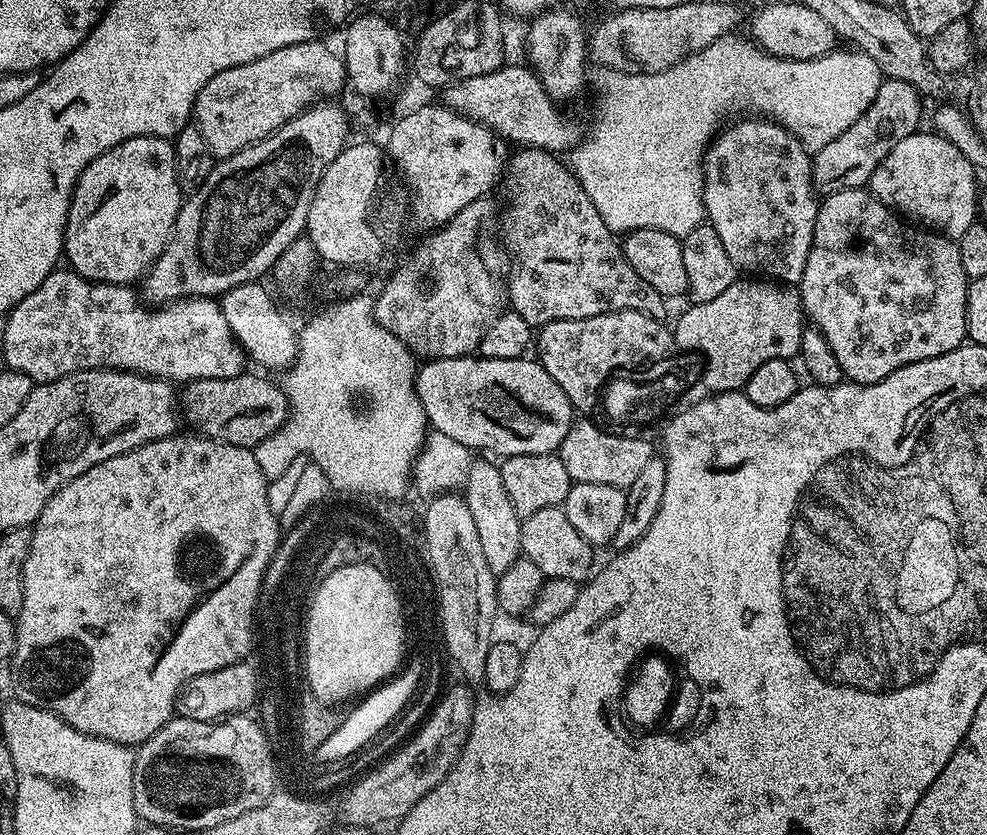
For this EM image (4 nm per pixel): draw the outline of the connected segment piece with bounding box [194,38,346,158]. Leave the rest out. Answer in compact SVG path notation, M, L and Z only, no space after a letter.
M317 38L298 42L294 46L282 46L254 62L246 62L242 66L234 66L230 70L222 70L222 74L214 74L206 86L196 95L194 109L194 126L202 134L207 151L216 158L233 156L251 144L273 136L286 122L293 120L299 112L321 103L325 98L332 98L335 92L346 88L344 61L339 51L331 52L324 45L323 39Z

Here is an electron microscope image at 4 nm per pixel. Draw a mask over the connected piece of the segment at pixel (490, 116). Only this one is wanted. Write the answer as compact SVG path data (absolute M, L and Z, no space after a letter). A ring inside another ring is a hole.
M508 62L490 74L456 80L443 89L443 103L466 118L485 124L505 141L513 140L516 146L540 148L553 154L567 153L580 143L582 128L560 109L563 107L557 101L548 97L531 67L521 64Z

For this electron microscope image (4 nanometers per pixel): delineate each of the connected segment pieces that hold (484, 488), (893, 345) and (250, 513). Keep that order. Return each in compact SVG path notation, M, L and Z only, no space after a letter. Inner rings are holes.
M473 459L468 477L462 489L466 506L470 506L470 515L478 529L478 542L482 542L482 555L486 557L486 566L490 566L492 575L499 578L516 560L521 559L520 525L522 517L510 506L506 486L502 486L499 467L491 459ZM484 459L484 460L480 460Z
M867 187L832 192L819 205L814 238L798 291L807 319L829 342L851 383L885 380L902 366L938 358L965 343L969 278L966 270L962 270L955 239L905 222Z
M200 434L191 435L167 436L161 440L150 442L141 448L130 450L126 454L106 458L106 462L98 462L98 466L90 466L90 470L86 470L86 474L78 474L78 478L66 482L59 488L50 498L50 502L46 502L46 506L42 510L42 514L36 519L35 524L31 525L30 554L26 554L26 566L22 570L22 610L14 617L16 621L16 649L10 661L10 667L12 667L11 695L30 706L50 710L55 716L61 716L67 724L74 726L74 730L78 730L87 736L106 738L115 744L127 744L129 746L145 744L158 730L162 730L164 724L173 719L176 698L180 695L180 689L189 680L194 679L198 674L222 670L231 664L241 663L247 657L244 655L252 648L252 616L254 620L258 612L257 600L260 598L260 588L263 586L264 575L282 539L282 529L278 516L271 512L270 502L267 498L269 480L262 474L262 470L258 466L258 458L253 449L234 446L233 444L223 444L220 440L210 440Z

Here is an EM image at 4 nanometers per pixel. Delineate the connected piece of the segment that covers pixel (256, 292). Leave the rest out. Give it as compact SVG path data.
M263 283L239 284L219 297L218 303L222 314L226 314L226 322L230 322L230 330L234 338L244 349L247 359L264 368L291 368L296 360L298 332L292 324L276 309L272 301L273 293L263 288Z

